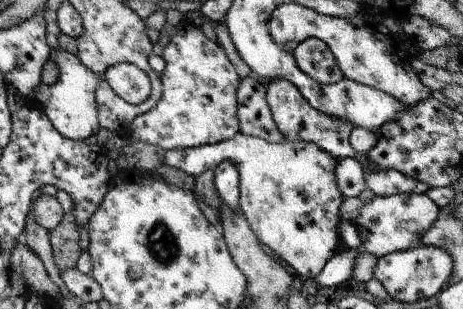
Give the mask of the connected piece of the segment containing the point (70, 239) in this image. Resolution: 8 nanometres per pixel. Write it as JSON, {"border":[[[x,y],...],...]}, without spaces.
{"border":[[[74,210],[68,211],[68,213],[63,213],[62,219],[60,220],[60,223],[53,229],[50,230],[49,233],[49,244],[51,245],[51,254],[52,254],[52,259],[53,262],[55,263],[55,266],[59,269],[59,275],[60,275],[60,270],[66,270],[68,268],[74,268],[75,263],[78,259],[78,256],[82,252],[80,247],[79,247],[79,233],[77,231],[77,227],[75,226],[75,221],[74,221]]]}

